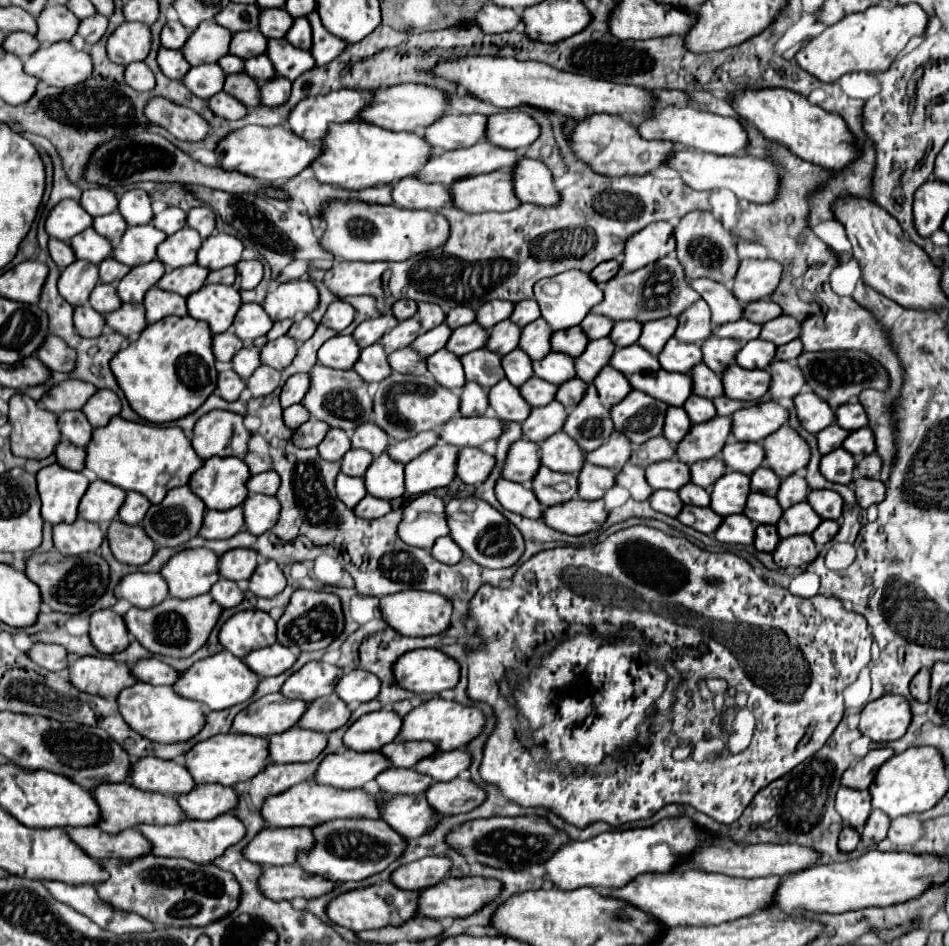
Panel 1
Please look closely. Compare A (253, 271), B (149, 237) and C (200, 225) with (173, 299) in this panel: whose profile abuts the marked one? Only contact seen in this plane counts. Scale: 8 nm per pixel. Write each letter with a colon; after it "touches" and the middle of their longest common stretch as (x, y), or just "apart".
A: apart
B: apart
C: apart

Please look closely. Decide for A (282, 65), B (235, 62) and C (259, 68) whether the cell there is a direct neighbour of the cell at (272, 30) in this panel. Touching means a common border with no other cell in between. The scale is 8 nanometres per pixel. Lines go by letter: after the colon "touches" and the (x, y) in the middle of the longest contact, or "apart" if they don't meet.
A: touches (276, 37)
B: apart
C: apart

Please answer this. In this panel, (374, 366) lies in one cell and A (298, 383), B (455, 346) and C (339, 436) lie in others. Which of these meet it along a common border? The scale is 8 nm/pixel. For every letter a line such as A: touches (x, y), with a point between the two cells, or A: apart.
A: apart
B: apart
C: apart

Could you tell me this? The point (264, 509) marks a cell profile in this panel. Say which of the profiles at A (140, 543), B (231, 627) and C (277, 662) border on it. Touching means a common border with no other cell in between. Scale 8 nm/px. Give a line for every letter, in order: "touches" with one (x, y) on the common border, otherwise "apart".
A: apart
B: apart
C: apart

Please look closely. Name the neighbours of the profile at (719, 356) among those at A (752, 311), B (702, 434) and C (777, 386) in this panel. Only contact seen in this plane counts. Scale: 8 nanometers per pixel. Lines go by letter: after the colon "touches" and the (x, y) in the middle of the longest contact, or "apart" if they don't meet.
A: apart
B: apart
C: apart

